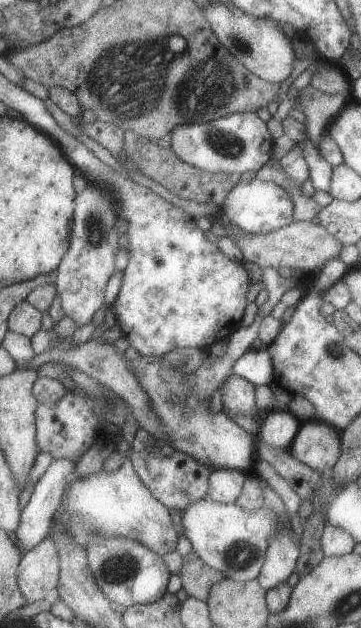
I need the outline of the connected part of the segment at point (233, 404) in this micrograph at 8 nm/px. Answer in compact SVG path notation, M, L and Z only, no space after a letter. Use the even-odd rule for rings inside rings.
M234 373L222 389L223 408L230 418L234 416L253 418L258 415L256 387L248 379Z

